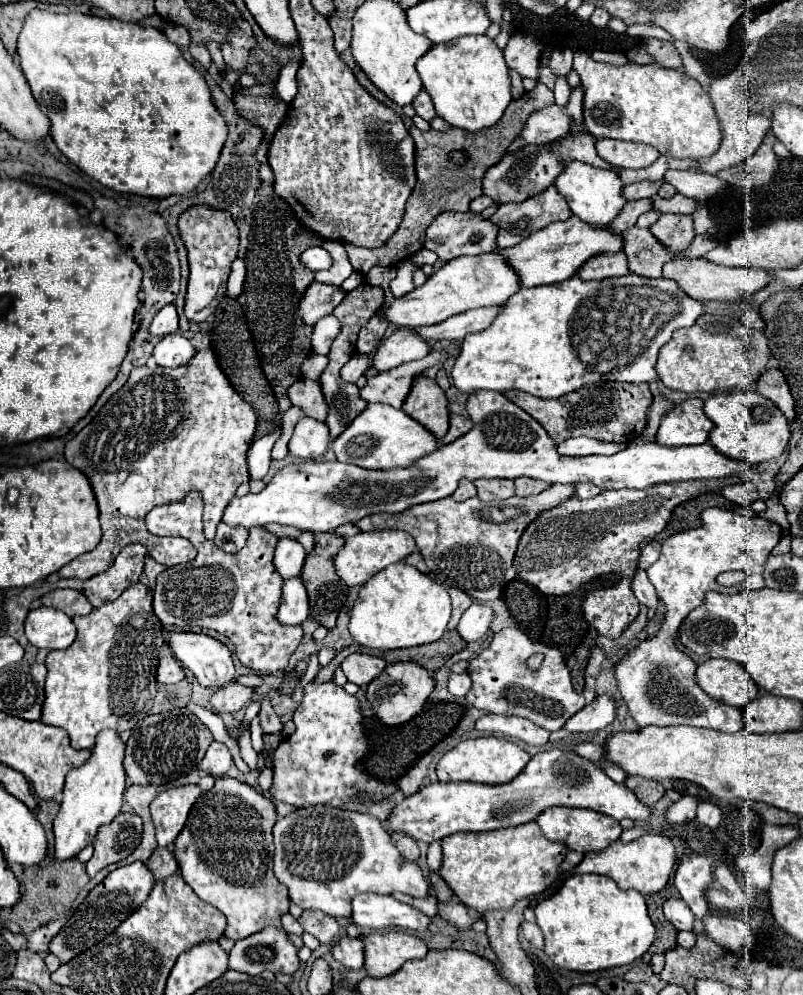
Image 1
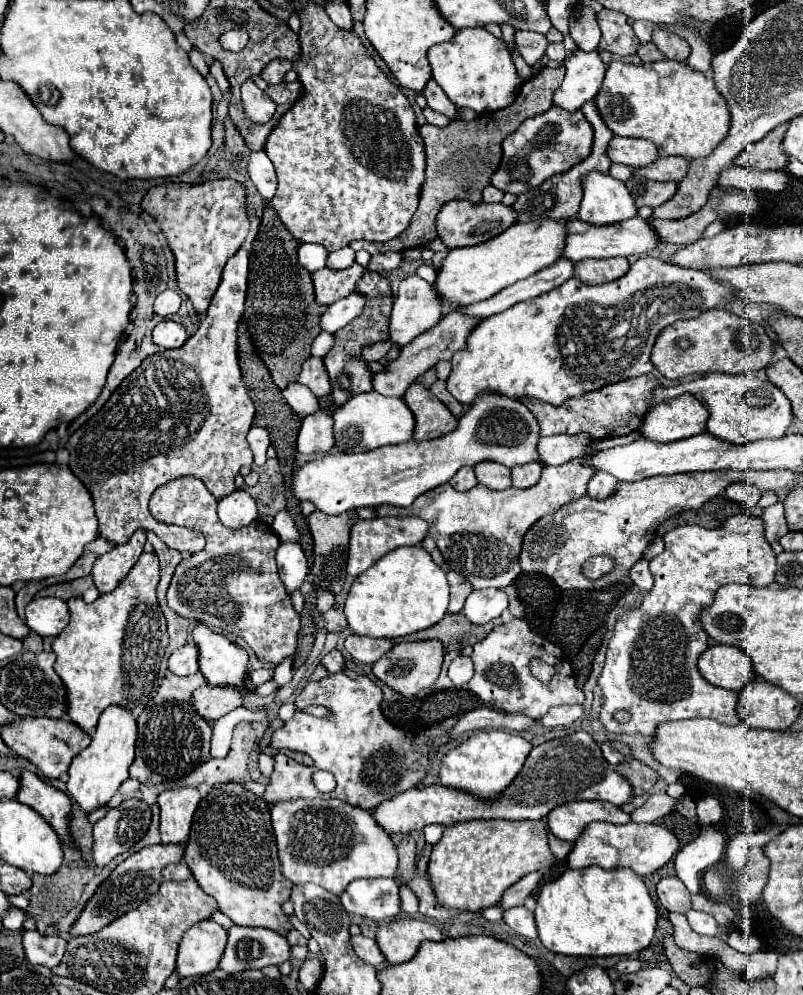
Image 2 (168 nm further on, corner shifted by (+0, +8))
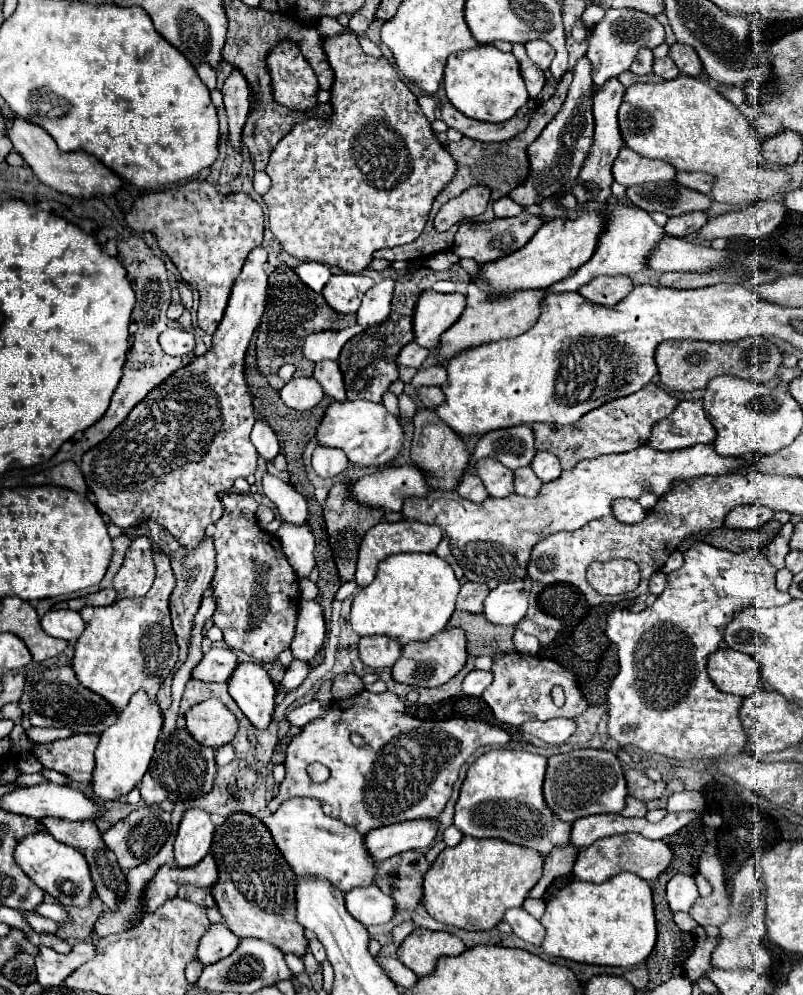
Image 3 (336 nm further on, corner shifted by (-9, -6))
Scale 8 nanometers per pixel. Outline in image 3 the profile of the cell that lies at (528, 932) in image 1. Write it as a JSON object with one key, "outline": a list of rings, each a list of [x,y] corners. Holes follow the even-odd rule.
{"outline":[[[525,908],[507,910],[505,920],[513,928],[513,934],[517,934],[521,940],[525,940],[525,942],[529,942],[533,946],[541,946],[541,942],[545,938],[545,928]]]}

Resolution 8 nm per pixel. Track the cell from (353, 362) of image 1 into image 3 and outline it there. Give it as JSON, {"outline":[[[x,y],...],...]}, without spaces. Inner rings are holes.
{"outline":[[[411,342],[411,344],[407,344],[407,346],[401,350],[397,362],[399,362],[399,366],[419,368],[419,366],[425,362],[427,356],[429,356],[429,348],[419,348],[419,344]]]}

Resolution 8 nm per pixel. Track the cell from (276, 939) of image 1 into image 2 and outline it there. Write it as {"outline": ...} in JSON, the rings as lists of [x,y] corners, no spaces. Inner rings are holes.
{"outline":[[[232,926],[220,968],[228,974],[236,974],[248,968],[282,964],[286,960],[290,960],[290,944],[284,936],[268,928]]]}

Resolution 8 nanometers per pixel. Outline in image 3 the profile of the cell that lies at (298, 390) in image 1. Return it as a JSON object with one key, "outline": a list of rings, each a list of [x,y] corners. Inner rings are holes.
{"outline":[[[323,360],[315,364],[315,372],[313,372],[315,380],[323,386],[325,394],[331,396],[333,400],[345,400],[345,384],[343,384],[343,374],[339,368],[337,360]]]}

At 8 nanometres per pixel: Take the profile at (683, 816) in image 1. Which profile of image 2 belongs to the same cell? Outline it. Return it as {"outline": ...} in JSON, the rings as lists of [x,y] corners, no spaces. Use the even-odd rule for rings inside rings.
{"outline":[[[652,794],[642,808],[636,808],[632,812],[632,822],[656,822],[658,818],[664,818],[670,814],[676,804],[680,804],[682,798],[672,798],[668,794]]]}

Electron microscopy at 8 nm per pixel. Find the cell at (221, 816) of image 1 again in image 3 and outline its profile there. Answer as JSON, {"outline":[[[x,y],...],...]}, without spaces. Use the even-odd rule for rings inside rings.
{"outline":[[[247,814],[229,816],[227,822],[215,830],[211,854],[219,866],[219,880],[211,892],[229,930],[239,938],[271,942],[283,954],[303,956],[309,942],[303,926],[295,918],[295,874],[277,850],[265,824]]]}

